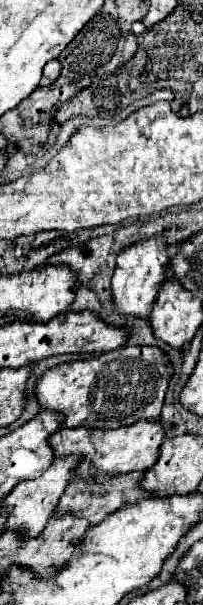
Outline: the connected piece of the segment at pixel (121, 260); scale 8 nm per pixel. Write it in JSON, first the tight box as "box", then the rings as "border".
{"box":[111,236,167,318],"border":[[[153,236],[149,240],[137,242],[129,248],[125,248],[117,256],[117,268],[113,274],[111,290],[113,290],[113,306],[123,316],[137,316],[137,318],[149,318],[151,308],[157,300],[157,292],[161,288],[161,282],[167,278],[167,244],[161,236]]]}

